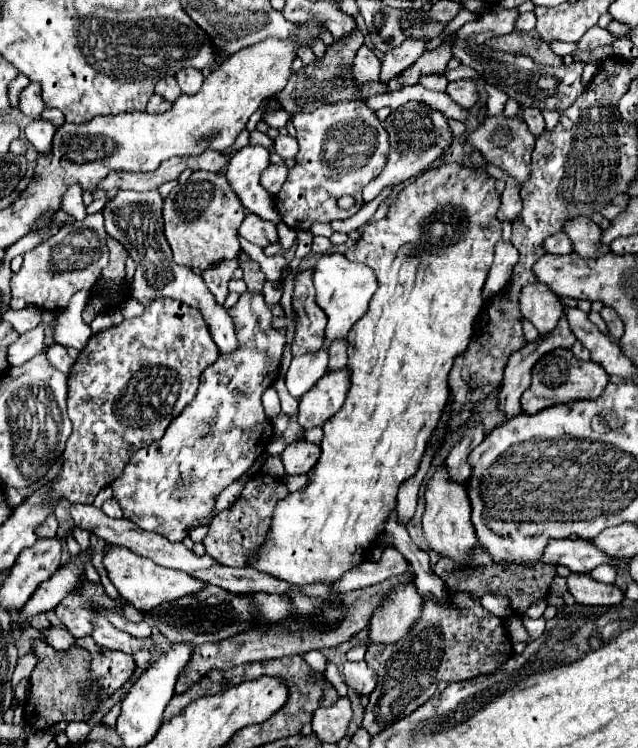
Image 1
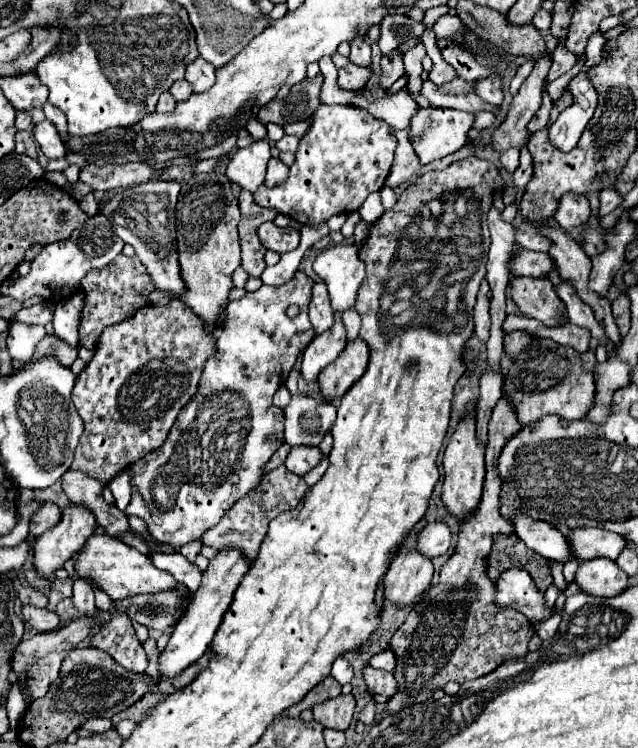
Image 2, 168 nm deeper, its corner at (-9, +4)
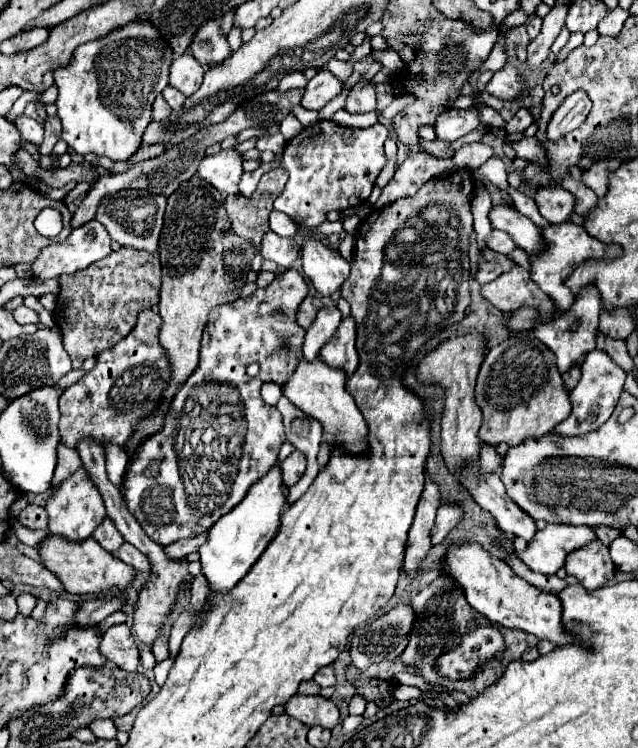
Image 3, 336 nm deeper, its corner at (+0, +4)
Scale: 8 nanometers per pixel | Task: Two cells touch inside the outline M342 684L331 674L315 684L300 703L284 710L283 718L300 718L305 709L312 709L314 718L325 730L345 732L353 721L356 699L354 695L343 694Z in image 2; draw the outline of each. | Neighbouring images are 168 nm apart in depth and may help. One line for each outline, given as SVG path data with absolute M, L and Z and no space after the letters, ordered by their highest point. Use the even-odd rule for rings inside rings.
M331 674L315 684L314 688L302 698L300 703L284 710L281 716L283 718L300 718L300 713L305 709L312 709L317 704L335 699L342 694L342 684L338 683Z
M340 694L335 699L329 699L312 708L314 718L325 730L345 732L353 721L356 699L354 695Z

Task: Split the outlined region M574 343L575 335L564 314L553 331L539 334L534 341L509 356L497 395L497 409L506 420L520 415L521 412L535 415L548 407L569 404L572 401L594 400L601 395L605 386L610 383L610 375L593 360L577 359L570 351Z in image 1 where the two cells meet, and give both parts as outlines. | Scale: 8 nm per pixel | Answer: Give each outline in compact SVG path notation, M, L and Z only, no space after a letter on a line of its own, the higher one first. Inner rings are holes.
M564 314L553 331L539 334L534 341L527 343L522 349L515 351L515 353L509 356L509 360L504 369L501 386L498 388L499 395L497 395L497 409L503 413L506 420L520 415L522 412L520 405L521 395L529 388L529 384L531 383L531 370L533 366L535 366L535 362L540 359L542 355L553 349L565 348L571 350L574 343L576 343L575 335L571 332L566 315Z
M553 349L542 355L531 370L531 383L520 399L522 412L527 415L535 415L555 405L597 399L605 386L610 383L609 376L603 367L594 363L593 360L581 361L573 355L570 349Z

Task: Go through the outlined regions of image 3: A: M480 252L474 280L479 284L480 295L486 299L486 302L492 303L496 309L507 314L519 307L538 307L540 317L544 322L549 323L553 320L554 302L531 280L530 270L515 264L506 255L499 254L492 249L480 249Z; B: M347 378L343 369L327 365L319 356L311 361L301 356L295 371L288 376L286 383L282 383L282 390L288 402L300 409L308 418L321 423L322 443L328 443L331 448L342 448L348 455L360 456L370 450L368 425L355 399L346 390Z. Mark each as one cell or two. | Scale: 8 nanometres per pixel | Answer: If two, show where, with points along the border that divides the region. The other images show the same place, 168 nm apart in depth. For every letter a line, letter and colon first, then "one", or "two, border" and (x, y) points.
A: two, border (515, 265), (497, 276), (480, 286)
B: one

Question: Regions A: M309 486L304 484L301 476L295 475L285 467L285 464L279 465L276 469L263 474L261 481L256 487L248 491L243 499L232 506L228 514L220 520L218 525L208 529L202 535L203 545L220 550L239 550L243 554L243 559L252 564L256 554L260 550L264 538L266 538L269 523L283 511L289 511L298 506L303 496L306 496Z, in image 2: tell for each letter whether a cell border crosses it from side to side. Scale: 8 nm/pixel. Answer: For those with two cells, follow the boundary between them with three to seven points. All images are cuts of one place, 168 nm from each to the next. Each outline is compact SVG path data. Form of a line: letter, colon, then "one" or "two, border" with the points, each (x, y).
A: one

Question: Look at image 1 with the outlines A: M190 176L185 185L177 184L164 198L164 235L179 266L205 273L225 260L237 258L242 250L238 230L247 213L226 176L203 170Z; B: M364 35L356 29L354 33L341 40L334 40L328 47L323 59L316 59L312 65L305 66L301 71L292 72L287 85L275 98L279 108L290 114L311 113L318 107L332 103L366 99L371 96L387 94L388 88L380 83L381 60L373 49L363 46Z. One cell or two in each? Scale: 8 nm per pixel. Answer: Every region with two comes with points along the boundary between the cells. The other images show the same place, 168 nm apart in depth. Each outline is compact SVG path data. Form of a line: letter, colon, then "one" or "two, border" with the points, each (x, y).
A: one
B: two, border (362, 46), (356, 51), (352, 59), (351, 74), (360, 83), (366, 81), (379, 83)

